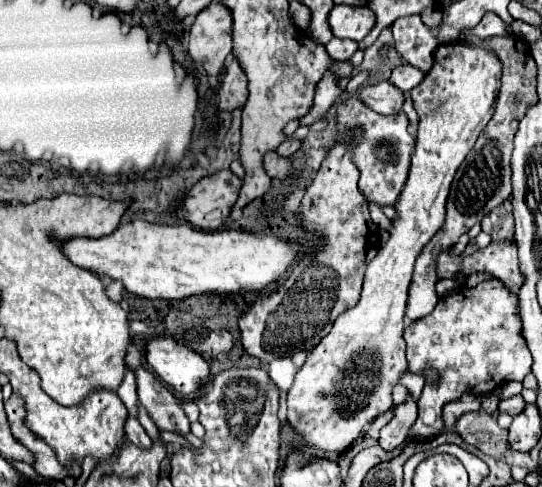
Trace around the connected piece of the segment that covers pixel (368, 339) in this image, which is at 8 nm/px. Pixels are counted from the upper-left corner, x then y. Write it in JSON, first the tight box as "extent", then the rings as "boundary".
{"extent":[287,41,501,453],"boundary":[[[453,41],[453,43],[441,43],[435,49],[433,71],[429,71],[429,75],[421,85],[411,89],[411,99],[419,115],[419,135],[417,135],[419,141],[411,157],[407,183],[395,205],[399,219],[393,221],[393,227],[389,229],[391,233],[389,241],[379,249],[375,259],[367,265],[359,303],[335,319],[331,331],[307,355],[307,361],[295,375],[295,381],[287,393],[287,421],[303,435],[305,445],[321,449],[325,453],[341,453],[361,435],[367,423],[371,423],[377,415],[381,415],[393,405],[391,389],[397,383],[399,375],[407,371],[403,317],[407,307],[407,291],[413,277],[413,265],[421,249],[441,229],[441,223],[445,219],[445,201],[449,195],[449,185],[453,181],[453,175],[463,163],[465,155],[471,151],[479,133],[485,129],[487,121],[491,119],[499,87],[501,87],[501,61],[497,59],[497,55],[479,45]]]}

